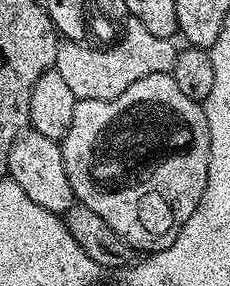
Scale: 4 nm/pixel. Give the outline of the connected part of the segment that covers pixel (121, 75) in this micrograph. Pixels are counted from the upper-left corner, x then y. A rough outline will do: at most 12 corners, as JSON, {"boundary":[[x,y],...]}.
{"boundary":[[124,19],[114,46],[58,41],[78,100],[115,100],[172,71],[173,38]]}

